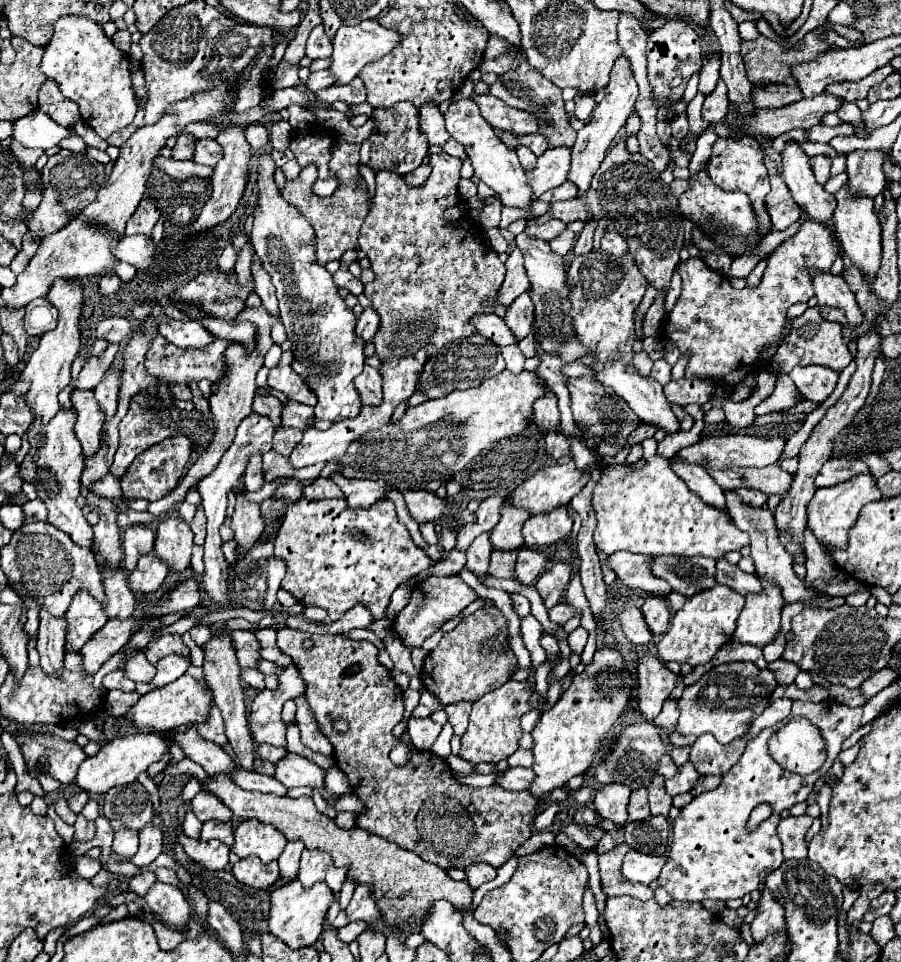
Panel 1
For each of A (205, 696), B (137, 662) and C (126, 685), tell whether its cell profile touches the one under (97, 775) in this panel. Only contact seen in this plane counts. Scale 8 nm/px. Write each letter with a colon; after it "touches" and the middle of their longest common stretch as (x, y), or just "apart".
A: touches (153, 731)
B: apart
C: apart

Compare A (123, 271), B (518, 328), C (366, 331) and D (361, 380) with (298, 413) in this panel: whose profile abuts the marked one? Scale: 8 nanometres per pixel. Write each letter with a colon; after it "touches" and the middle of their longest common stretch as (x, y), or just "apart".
A: apart
B: apart
C: apart
D: apart

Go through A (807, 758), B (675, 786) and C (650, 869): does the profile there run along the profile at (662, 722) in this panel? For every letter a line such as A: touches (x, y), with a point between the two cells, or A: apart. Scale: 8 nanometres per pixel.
A: apart
B: apart
C: apart

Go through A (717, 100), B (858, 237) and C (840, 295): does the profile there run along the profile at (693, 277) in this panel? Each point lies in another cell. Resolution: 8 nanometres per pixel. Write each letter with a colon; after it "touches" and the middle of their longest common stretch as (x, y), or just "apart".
A: apart
B: touches (835, 238)
C: touches (811, 276)

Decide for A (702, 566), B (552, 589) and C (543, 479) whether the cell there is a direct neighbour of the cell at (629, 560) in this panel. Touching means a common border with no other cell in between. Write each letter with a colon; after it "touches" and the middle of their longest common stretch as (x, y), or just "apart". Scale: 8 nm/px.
A: touches (658, 577)
B: apart
C: apart

